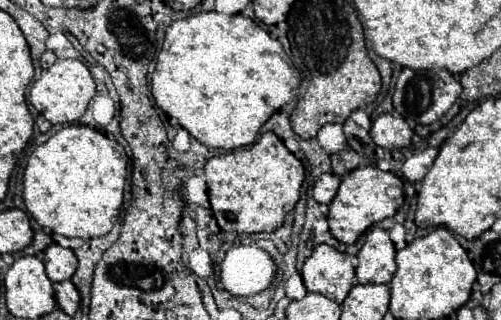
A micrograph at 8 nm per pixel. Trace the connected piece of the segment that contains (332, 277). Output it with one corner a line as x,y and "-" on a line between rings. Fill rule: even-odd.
317,244
301,268
301,278
307,292
319,292
341,304
355,286
355,266
349,254
341,254
327,244

